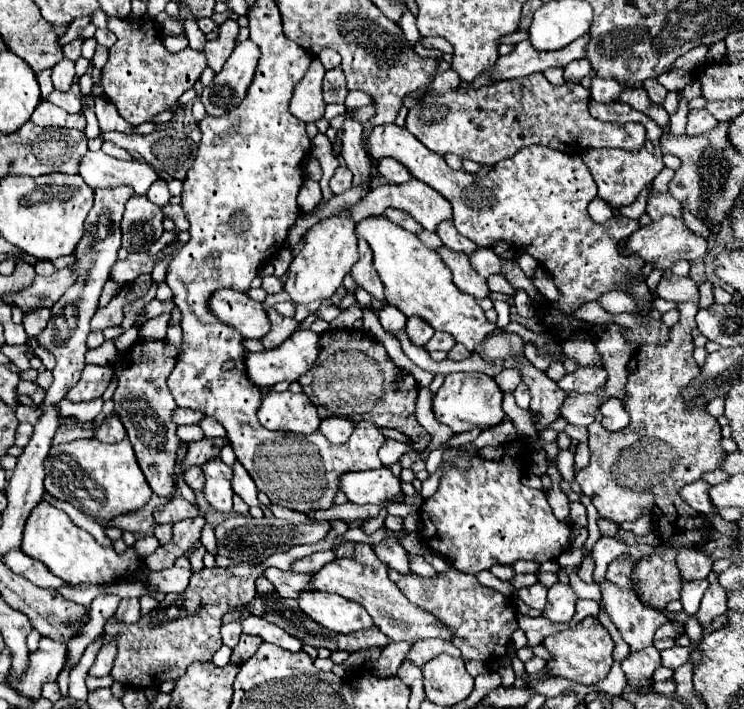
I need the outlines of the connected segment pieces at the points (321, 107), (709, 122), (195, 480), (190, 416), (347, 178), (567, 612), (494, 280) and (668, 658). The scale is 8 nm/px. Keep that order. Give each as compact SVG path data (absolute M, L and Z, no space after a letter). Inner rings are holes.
M315 57L311 67L305 73L305 79L301 79L297 87L293 89L289 111L303 123L319 121L325 113L325 101L323 101L323 91L321 91L323 75L325 75L325 69L321 61Z
M691 109L687 121L687 135L701 135L717 125L717 119L707 109Z
M189 467L189 471L183 475L185 483L193 489L193 491L201 491L203 489L203 475L201 475L201 467Z
M179 409L177 413L173 413L173 419L177 419L177 425L197 425L203 417L205 413L195 409Z
M341 161L339 163L339 167L337 167L337 171L333 173L333 177L331 177L331 181L329 181L329 185L331 185L331 191L335 193L335 195L341 195L341 193L345 193L347 189L351 189L353 187L353 173L349 171L349 167Z
M555 583L553 587L549 587L547 593L547 607L543 611L543 615L555 623L569 623L573 613L575 613L575 603L577 603L577 595L571 589L571 585L567 583Z
M493 275L487 279L487 287L489 291L497 291L497 293L505 293L505 295L515 295L515 289L507 283L505 277L501 275Z
M671 647L671 649L665 649L661 651L661 659L663 659L663 667L669 667L669 669L677 669L679 665L683 665L687 659L689 659L689 647Z

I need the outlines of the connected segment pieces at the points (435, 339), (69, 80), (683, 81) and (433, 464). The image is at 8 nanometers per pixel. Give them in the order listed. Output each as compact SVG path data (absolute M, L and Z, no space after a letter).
M437 331L433 337L431 337L431 341L425 345L425 349L427 351L451 351L453 349L453 345L455 345L455 339L449 335L449 333L441 333L441 331Z
M61 59L55 67L53 67L53 85L59 91L67 91L73 85L73 77L75 77L75 63L69 59Z
M673 69L673 71L665 71L661 77L657 77L657 81L659 81L667 91L681 91L681 89L691 81L691 75L689 75L687 71Z
M443 445L430 453L429 457L426 460L426 470L429 472L429 474L435 473L439 468L443 453L445 453L447 449L450 449L450 447Z

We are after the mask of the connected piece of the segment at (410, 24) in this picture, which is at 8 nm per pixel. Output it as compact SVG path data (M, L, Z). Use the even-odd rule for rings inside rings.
M407 9L405 17L401 19L401 29L403 29L403 35L405 35L405 39L407 39L407 43L409 43L411 47L415 47L415 43L417 43L417 39L419 39L419 31L417 31L415 23L417 23L417 19L415 19L415 17L411 15L411 11Z

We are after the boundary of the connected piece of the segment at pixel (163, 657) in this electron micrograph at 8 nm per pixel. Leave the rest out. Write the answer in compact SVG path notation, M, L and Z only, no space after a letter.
M350 527L347 532L338 538L322 540L316 544L295 545L286 552L274 553L260 565L231 565L231 567L213 567L213 569L201 569L195 571L189 579L189 585L183 593L169 593L159 603L157 609L153 609L147 615L141 615L137 623L121 623L115 617L109 617L99 641L107 645L111 639L117 639L117 657L113 661L111 677L113 681L129 687L145 687L157 685L169 679L181 677L187 667L195 661L211 661L215 651L221 647L221 625L223 615L229 611L243 609L253 597L253 585L255 579L268 567L276 567L282 571L291 570L295 560L302 559L315 552L332 550L342 542L362 542L374 547L383 543L386 528L382 527L371 535L366 535L359 527Z

